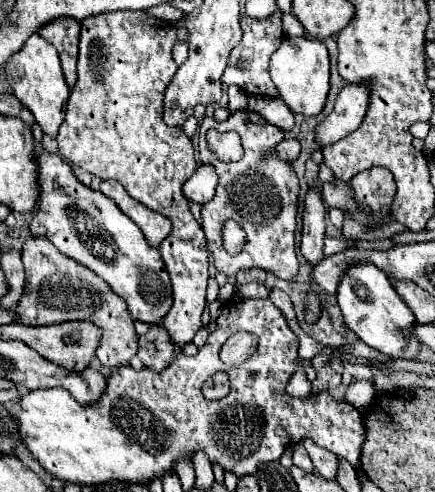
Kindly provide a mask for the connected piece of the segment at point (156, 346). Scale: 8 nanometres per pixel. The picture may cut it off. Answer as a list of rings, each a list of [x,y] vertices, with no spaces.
[[[152,326],[148,334],[140,336],[138,340],[138,358],[142,360],[144,368],[150,370],[164,370],[174,360],[176,348],[162,326]]]

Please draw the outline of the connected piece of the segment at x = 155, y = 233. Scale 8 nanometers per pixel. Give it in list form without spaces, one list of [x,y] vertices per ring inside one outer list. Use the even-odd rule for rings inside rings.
[[[114,180],[100,182],[100,190],[102,190],[108,198],[112,198],[112,200],[118,204],[118,208],[120,208],[126,216],[130,216],[130,218],[140,226],[140,230],[144,232],[146,240],[148,240],[154,248],[158,248],[160,242],[172,232],[172,222],[170,222],[170,218],[166,218],[166,216],[162,216],[160,212],[154,212],[154,210],[146,208],[144,204],[140,204],[138,200],[130,198],[130,194],[124,190],[124,186],[122,186],[120,182],[114,182]]]

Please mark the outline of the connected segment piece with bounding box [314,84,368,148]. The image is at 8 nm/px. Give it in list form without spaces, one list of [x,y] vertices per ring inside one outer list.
[[[346,84],[338,98],[334,110],[326,116],[324,122],[316,126],[316,142],[324,148],[330,146],[348,134],[352,134],[364,120],[368,110],[368,90],[362,84]]]

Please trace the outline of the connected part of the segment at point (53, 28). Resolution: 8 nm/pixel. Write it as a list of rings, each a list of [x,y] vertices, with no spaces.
[[[56,18],[56,22],[48,22],[48,26],[42,26],[38,32],[42,38],[46,38],[60,54],[62,72],[66,78],[68,88],[76,84],[76,60],[78,60],[78,40],[80,40],[80,22],[76,18]]]

